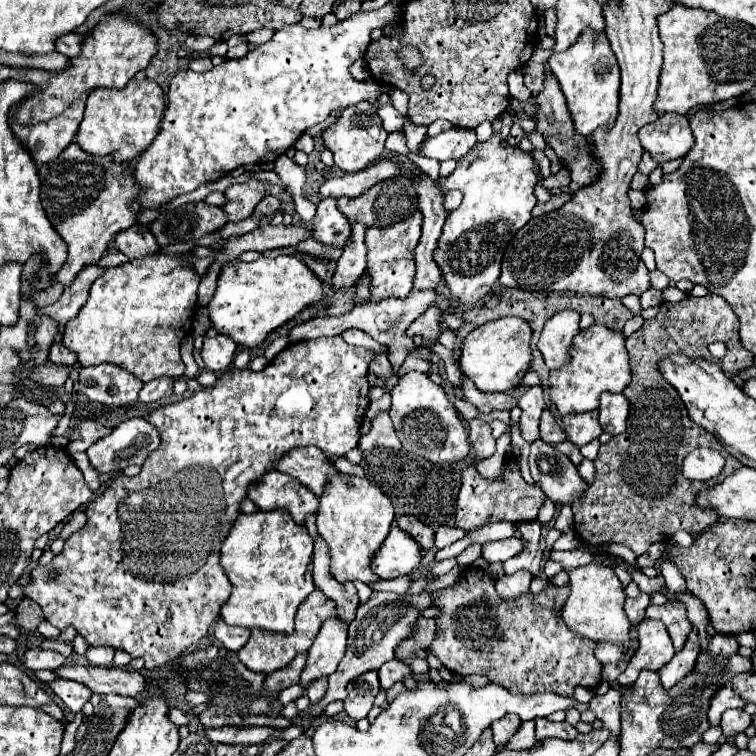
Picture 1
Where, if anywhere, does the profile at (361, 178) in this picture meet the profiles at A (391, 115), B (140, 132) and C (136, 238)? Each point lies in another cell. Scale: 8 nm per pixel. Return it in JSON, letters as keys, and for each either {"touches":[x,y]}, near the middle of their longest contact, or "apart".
{"A":"apart","B":"apart","C":"apart"}

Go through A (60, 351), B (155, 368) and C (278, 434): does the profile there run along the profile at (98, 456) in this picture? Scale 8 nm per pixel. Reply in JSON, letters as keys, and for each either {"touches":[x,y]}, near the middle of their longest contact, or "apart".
{"A":"apart","B":"apart","C":{"touches":[159,438]}}

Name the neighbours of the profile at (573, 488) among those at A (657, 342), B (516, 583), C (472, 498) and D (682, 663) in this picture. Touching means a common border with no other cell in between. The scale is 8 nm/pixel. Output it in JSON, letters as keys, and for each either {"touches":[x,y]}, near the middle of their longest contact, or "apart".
{"A":{"touches":[580,497]},"B":"apart","C":{"touches":[541,489]},"D":"apart"}

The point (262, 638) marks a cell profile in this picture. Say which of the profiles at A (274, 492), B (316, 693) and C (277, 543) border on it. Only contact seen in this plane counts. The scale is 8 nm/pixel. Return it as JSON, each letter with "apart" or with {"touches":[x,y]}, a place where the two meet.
{"A":"apart","B":"apart","C":{"touches":[294,620]}}

